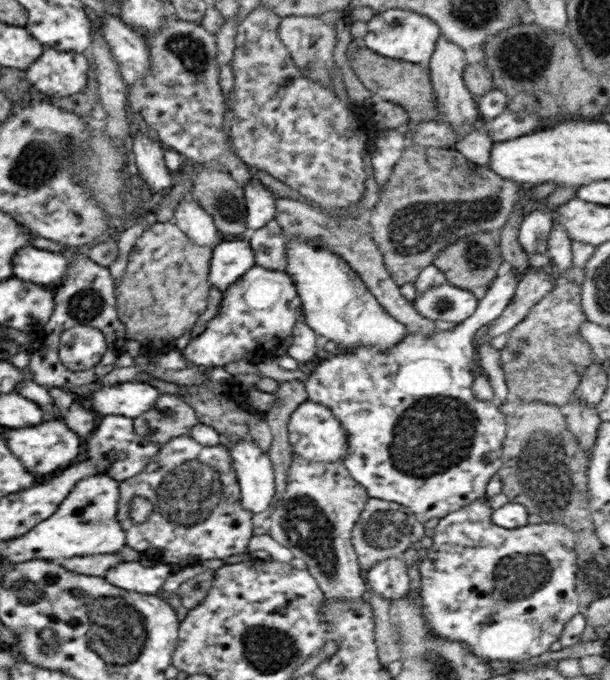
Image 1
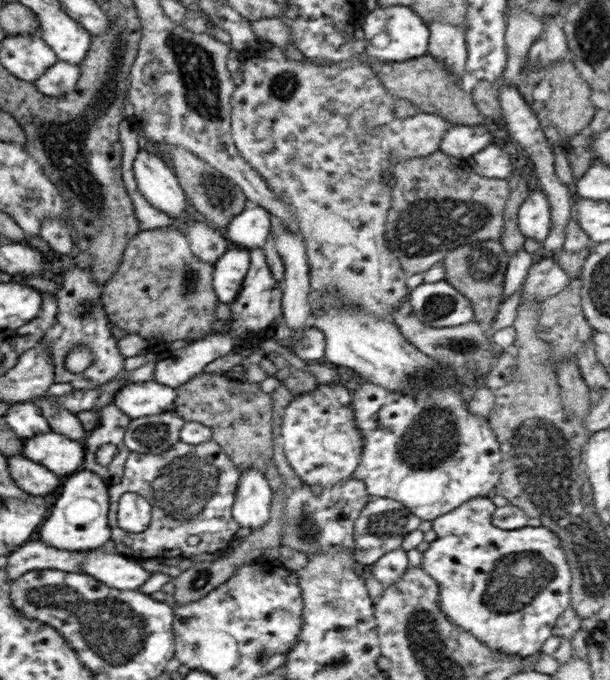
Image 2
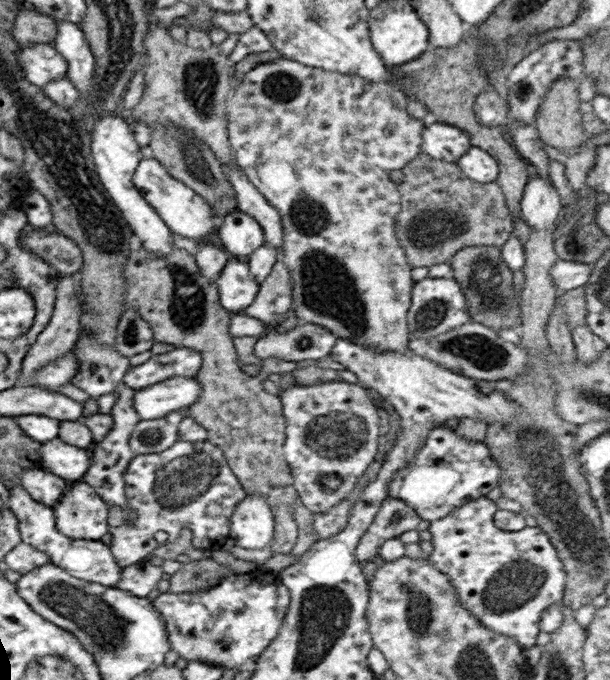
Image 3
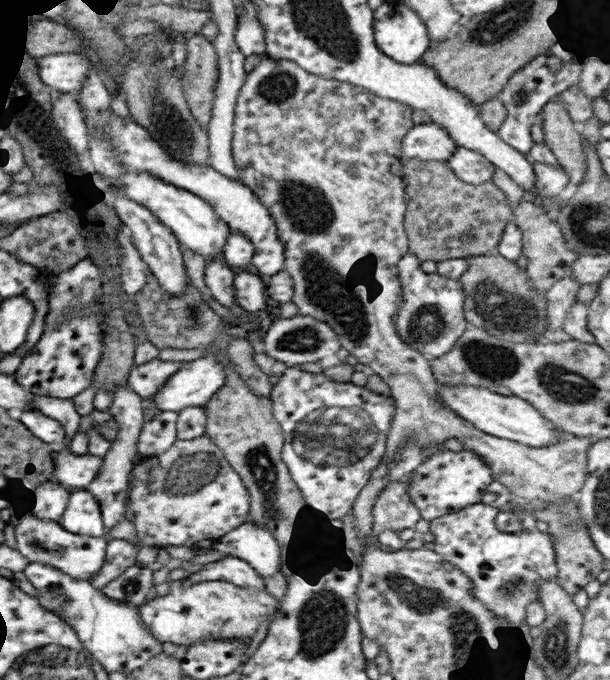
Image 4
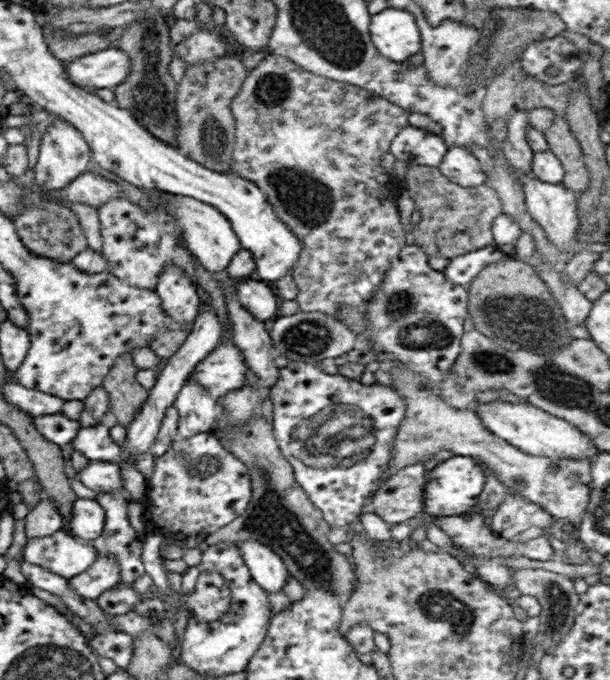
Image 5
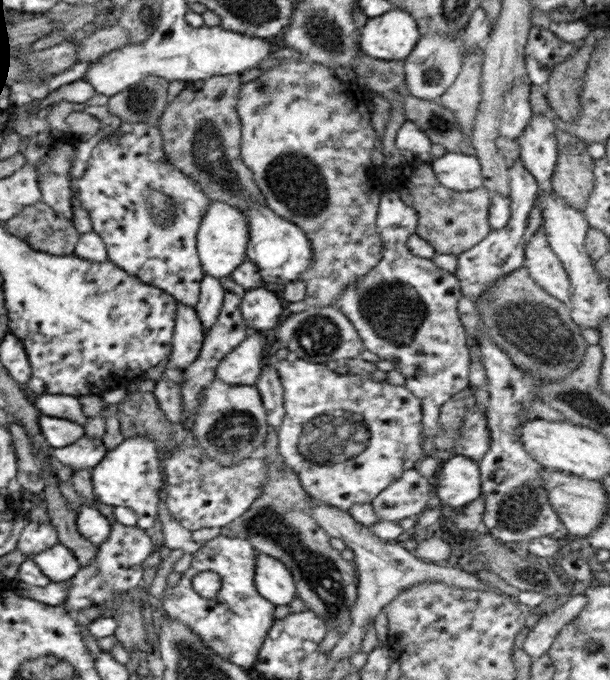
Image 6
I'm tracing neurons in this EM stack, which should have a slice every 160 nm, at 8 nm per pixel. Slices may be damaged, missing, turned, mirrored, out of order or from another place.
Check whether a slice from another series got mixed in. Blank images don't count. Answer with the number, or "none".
none

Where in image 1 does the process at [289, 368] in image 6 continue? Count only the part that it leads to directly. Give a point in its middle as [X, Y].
[314, 434]

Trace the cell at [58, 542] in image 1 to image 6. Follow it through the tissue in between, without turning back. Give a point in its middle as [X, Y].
[91, 523]

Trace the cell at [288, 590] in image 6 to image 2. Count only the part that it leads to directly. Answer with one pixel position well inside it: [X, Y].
[252, 508]

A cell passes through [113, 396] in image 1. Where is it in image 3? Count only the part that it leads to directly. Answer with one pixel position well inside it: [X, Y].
[176, 394]

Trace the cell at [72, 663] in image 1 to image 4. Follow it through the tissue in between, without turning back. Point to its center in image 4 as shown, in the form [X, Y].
[113, 631]

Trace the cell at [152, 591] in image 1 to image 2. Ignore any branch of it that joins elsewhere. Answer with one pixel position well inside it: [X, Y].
[113, 569]

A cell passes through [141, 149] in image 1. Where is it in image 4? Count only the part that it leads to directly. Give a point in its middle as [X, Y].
[200, 230]

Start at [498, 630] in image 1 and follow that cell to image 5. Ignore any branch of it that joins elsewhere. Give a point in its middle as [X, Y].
[470, 532]

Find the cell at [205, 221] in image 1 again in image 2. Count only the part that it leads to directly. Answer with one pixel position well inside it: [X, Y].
[208, 245]

